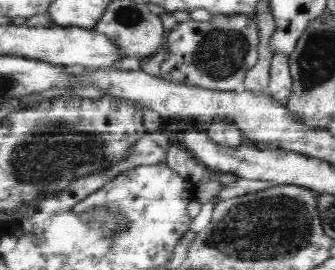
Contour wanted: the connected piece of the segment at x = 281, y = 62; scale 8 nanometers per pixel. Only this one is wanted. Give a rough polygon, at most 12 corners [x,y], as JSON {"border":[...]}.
{"border":[[275,50],[268,94],[282,104],[292,86],[290,53]]}

